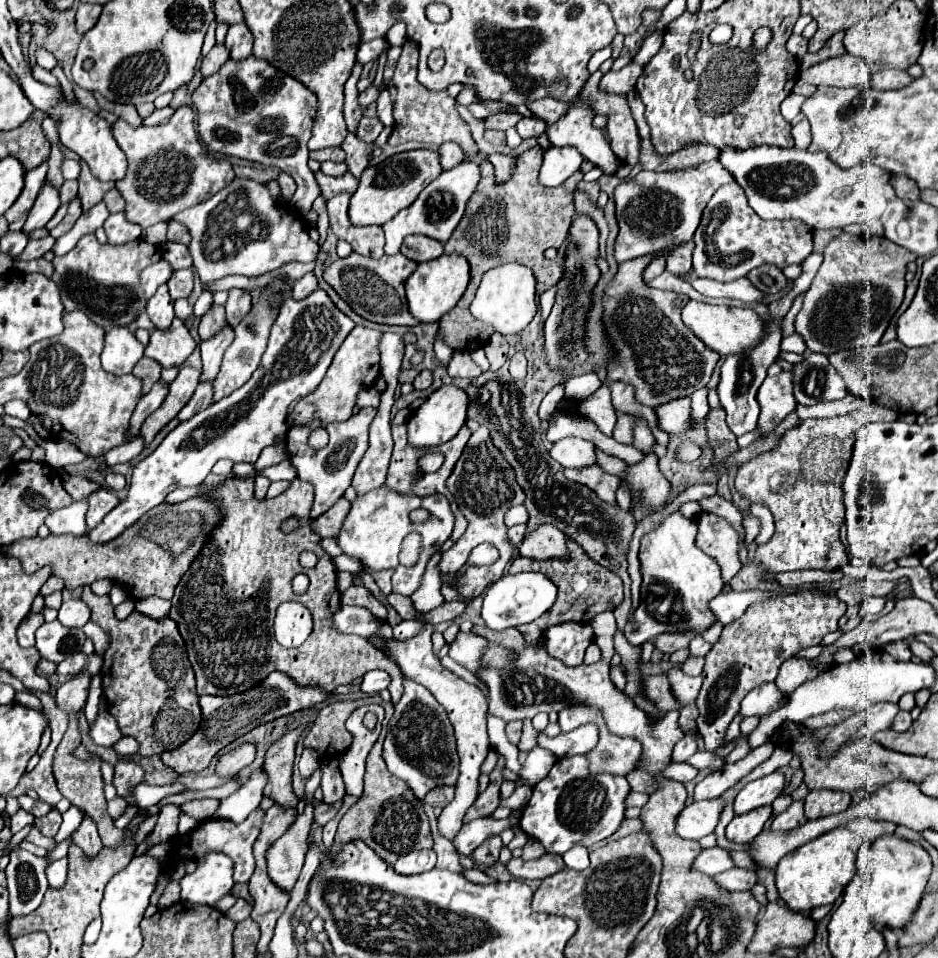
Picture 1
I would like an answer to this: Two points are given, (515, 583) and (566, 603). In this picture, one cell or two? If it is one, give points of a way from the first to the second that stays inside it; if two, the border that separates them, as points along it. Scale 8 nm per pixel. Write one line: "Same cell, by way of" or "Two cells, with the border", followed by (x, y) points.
Two cells, with the border (518, 627), (537, 621), (543, 614), (549, 611), (549, 608), (557, 601), (558, 596), (557, 586), (546, 574), (542, 572), (521, 572)

